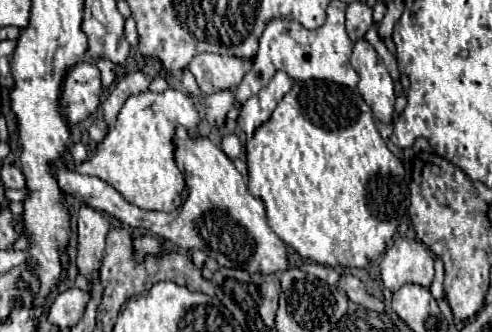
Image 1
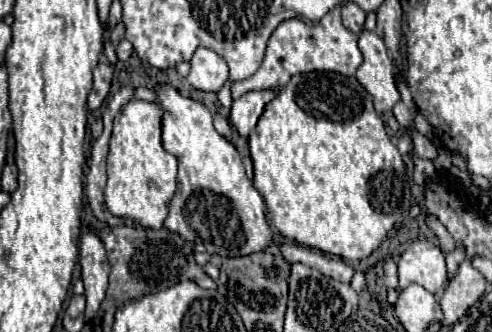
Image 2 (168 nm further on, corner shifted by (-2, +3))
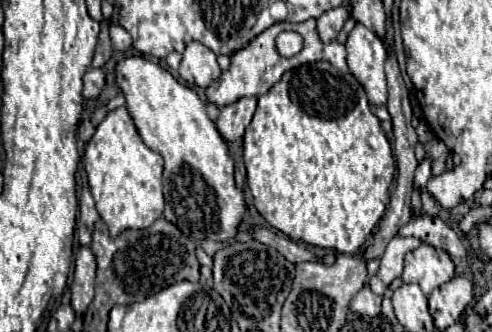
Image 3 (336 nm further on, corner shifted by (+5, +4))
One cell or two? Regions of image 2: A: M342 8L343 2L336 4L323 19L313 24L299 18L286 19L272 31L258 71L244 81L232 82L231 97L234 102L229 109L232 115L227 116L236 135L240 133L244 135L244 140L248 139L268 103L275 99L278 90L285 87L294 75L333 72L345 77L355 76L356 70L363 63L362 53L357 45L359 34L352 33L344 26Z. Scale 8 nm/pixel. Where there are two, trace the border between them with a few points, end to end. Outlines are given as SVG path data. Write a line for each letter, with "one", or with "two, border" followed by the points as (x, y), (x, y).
A: two, border (277, 90), (275, 88), (250, 90), (234, 100)

